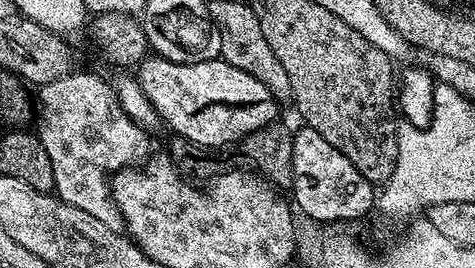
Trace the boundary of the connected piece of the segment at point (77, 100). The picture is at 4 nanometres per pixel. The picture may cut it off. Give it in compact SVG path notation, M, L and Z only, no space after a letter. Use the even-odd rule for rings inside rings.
M73 70L69 76L58 78L54 82L43 85L39 89L38 120L40 128L38 135L42 146L46 146L46 154L50 154L50 166L54 166L54 192L62 202L70 206L78 206L78 210L86 210L86 214L94 214L98 222L106 222L110 230L124 232L124 218L115 201L112 200L112 185L110 177L113 172L139 165L148 159L149 133L141 124L136 123L121 106L116 97L116 89L107 84L100 76L92 72Z

